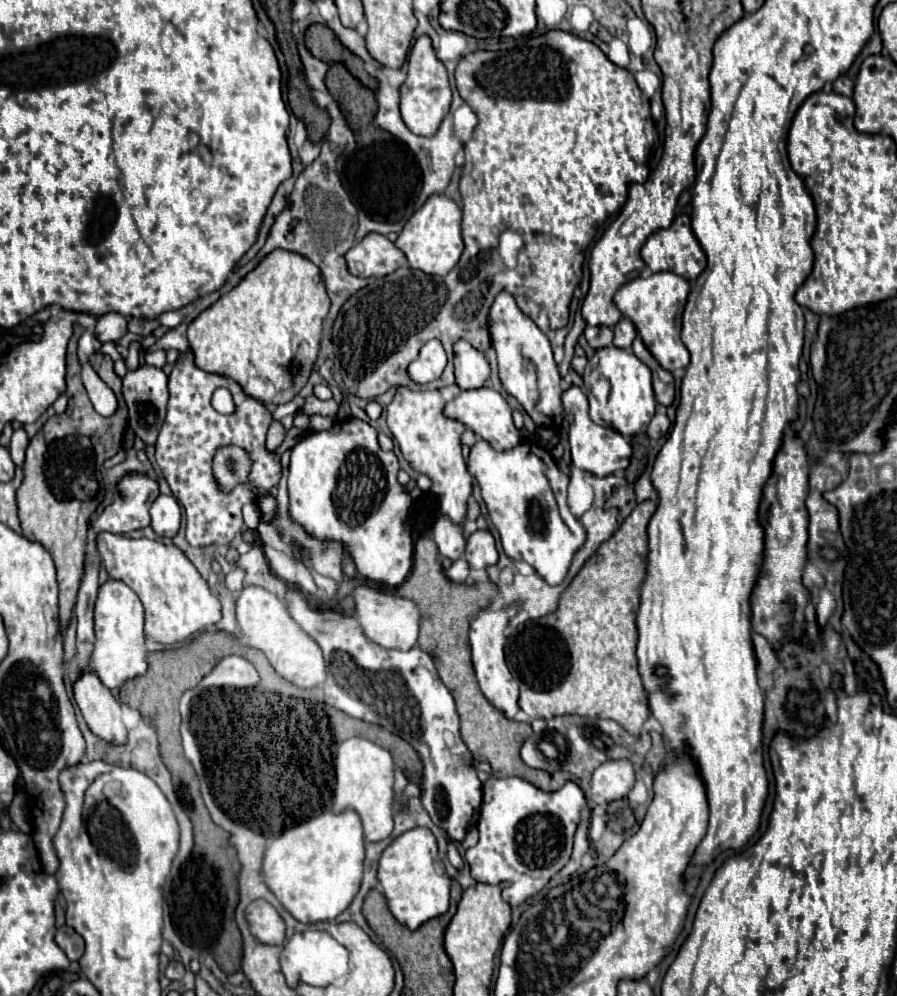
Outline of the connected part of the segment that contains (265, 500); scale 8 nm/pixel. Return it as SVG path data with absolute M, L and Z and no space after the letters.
M265 494L265 496L261 496L261 498L259 498L259 508L261 508L261 512L263 512L263 518L265 518L265 520L269 520L269 522L273 522L277 502L275 502L269 494Z

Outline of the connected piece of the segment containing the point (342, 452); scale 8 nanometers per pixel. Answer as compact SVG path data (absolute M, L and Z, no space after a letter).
M351 418L335 424L331 430L307 432L301 442L291 448L289 464L289 516L295 524L303 524L305 532L321 542L341 542L349 552L357 572L369 580L399 586L411 572L414 543L405 530L405 518L411 508L411 496L397 482L399 462L393 452L383 452L377 444L377 430L367 422Z

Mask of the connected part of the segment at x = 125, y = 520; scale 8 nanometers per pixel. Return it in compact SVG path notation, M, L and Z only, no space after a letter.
M143 474L123 478L115 488L115 502L91 522L95 532L127 534L149 526L149 508L159 496L159 486Z

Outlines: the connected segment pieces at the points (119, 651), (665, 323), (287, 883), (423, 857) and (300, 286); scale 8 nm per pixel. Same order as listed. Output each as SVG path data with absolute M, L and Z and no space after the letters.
M107 580L99 588L95 604L95 650L91 656L91 670L109 688L121 688L127 680L147 672L147 650L143 634L143 604L137 594L123 582Z
M657 272L657 274L643 274L635 280L621 286L615 294L613 302L623 316L627 316L641 336L647 350L665 370L677 370L689 366L689 350L683 346L681 340L681 316L683 306L689 296L689 282L683 276L673 272Z
M353 810L343 814L323 812L277 836L263 856L263 882L283 908L303 924L335 920L355 894L363 876L363 826Z
M413 828L403 832L385 848L379 860L377 878L383 886L389 910L395 920L409 930L417 930L427 920L441 916L449 908L449 876L437 856L437 842L429 828Z
M275 250L241 284L189 324L187 340L195 366L233 378L239 386L245 386L253 376L265 378L277 390L275 404L287 404L307 384L313 370L327 310L329 302L319 268L301 254Z

